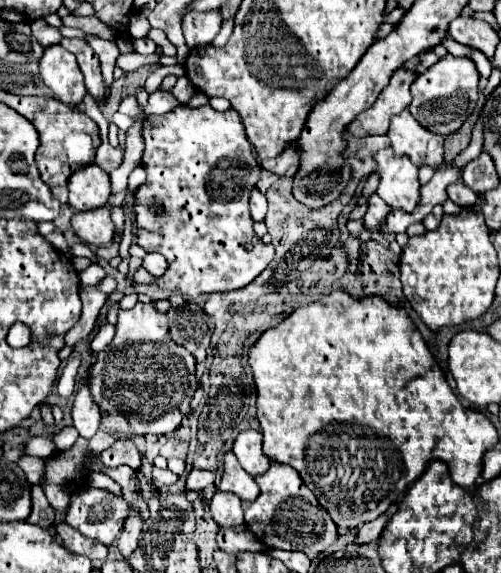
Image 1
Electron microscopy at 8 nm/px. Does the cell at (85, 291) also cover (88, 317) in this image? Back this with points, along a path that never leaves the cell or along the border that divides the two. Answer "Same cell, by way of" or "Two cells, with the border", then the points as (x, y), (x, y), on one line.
Same cell, by way of (85, 304)

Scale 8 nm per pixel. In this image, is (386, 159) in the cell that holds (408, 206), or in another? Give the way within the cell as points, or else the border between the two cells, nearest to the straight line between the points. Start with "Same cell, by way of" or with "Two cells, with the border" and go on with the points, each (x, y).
Same cell, by way of (387, 183)

